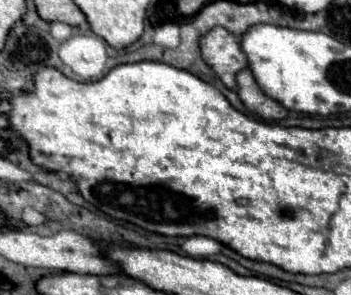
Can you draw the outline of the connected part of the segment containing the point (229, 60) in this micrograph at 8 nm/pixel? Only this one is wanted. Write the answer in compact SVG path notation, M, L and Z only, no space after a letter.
M214 27L200 37L200 53L204 63L208 63L208 67L220 77L220 81L228 89L236 89L234 75L236 71L246 67L246 57L240 51L238 39L230 31Z

